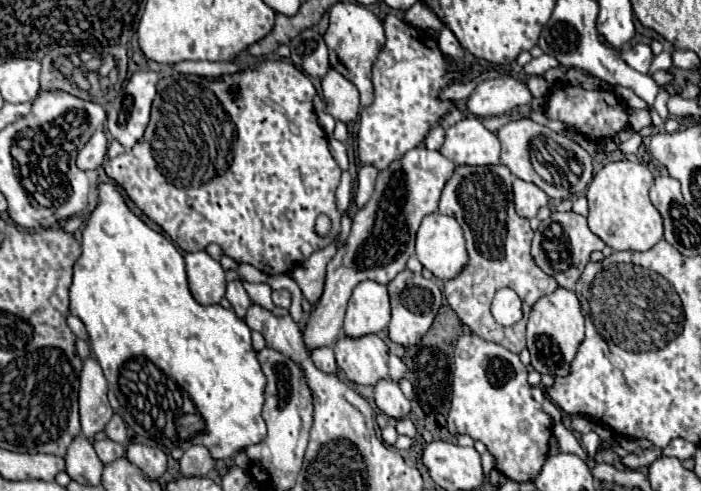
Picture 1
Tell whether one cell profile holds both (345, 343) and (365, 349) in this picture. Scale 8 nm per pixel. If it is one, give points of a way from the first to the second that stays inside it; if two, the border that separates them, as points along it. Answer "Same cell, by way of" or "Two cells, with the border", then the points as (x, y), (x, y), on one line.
Same cell, by way of (355, 348)

